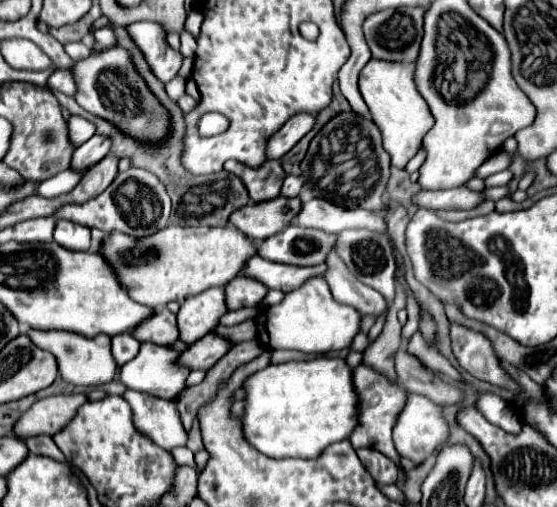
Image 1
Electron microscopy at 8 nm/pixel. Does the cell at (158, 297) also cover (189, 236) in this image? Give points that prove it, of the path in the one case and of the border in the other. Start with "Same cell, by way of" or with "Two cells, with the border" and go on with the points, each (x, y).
Same cell, by way of (163, 286)

